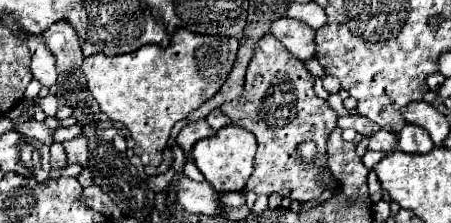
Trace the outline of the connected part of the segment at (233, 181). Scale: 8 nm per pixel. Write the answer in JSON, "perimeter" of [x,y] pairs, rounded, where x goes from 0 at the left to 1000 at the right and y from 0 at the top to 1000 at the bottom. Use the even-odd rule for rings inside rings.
{"perimeter":[[[497,565],[483,601],[466,619],[448,619],[430,646],[426,664],[426,709],[443,771],[452,780],[457,816],[479,852],[479,861],[532,861],[545,825],[545,807],[559,780],[559,735],[563,735],[563,691],[568,691],[568,628],[563,601],[528,574],[528,565]]]}

